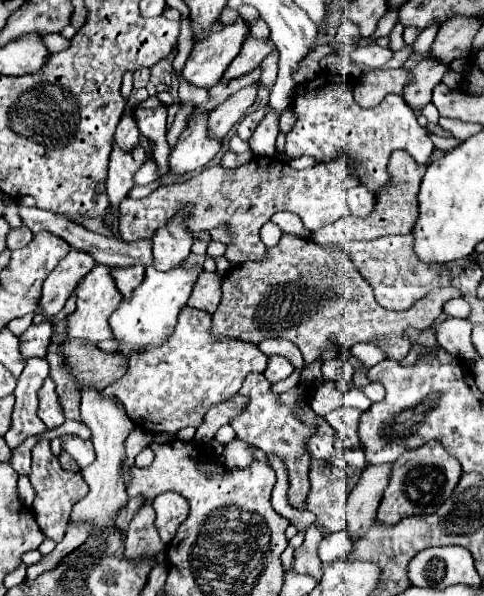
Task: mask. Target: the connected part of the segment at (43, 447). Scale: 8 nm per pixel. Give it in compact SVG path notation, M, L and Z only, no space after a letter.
M39 441L33 447L31 455L32 464L29 479L33 489L35 489L35 493L37 493L35 501L33 501L35 519L37 519L39 527L41 527L41 531L43 531L43 535L51 537L53 541L61 541L63 535L65 535L65 527L69 523L69 515L71 515L73 505L87 495L89 487L83 481L81 473L69 473L69 471L63 471L59 467L57 457L49 449L49 441Z

